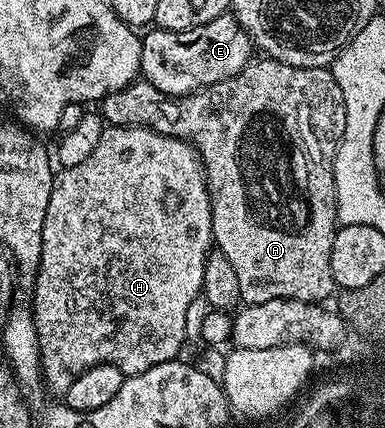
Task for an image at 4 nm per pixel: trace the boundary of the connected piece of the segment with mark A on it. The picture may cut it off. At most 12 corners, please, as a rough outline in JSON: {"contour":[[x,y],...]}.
{"contour":[[252,60],[196,93],[136,79],[108,126],[187,141],[243,305],[326,302],[330,68]]}

